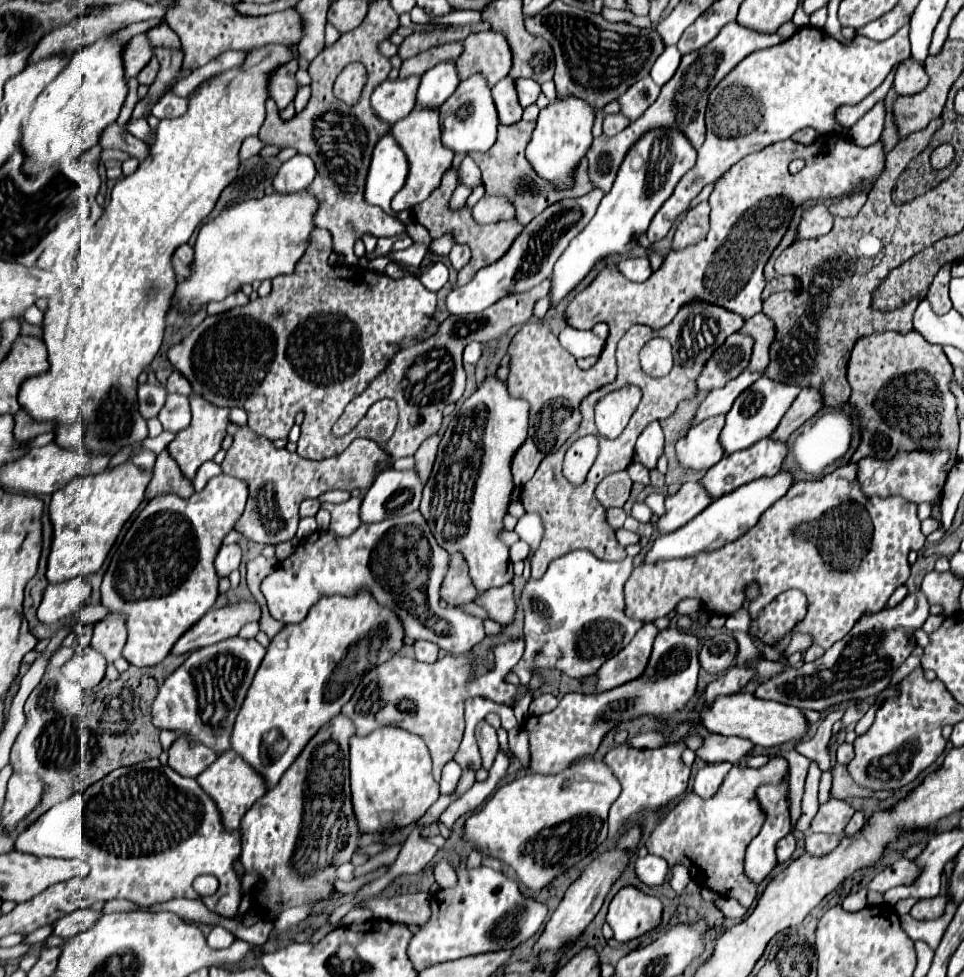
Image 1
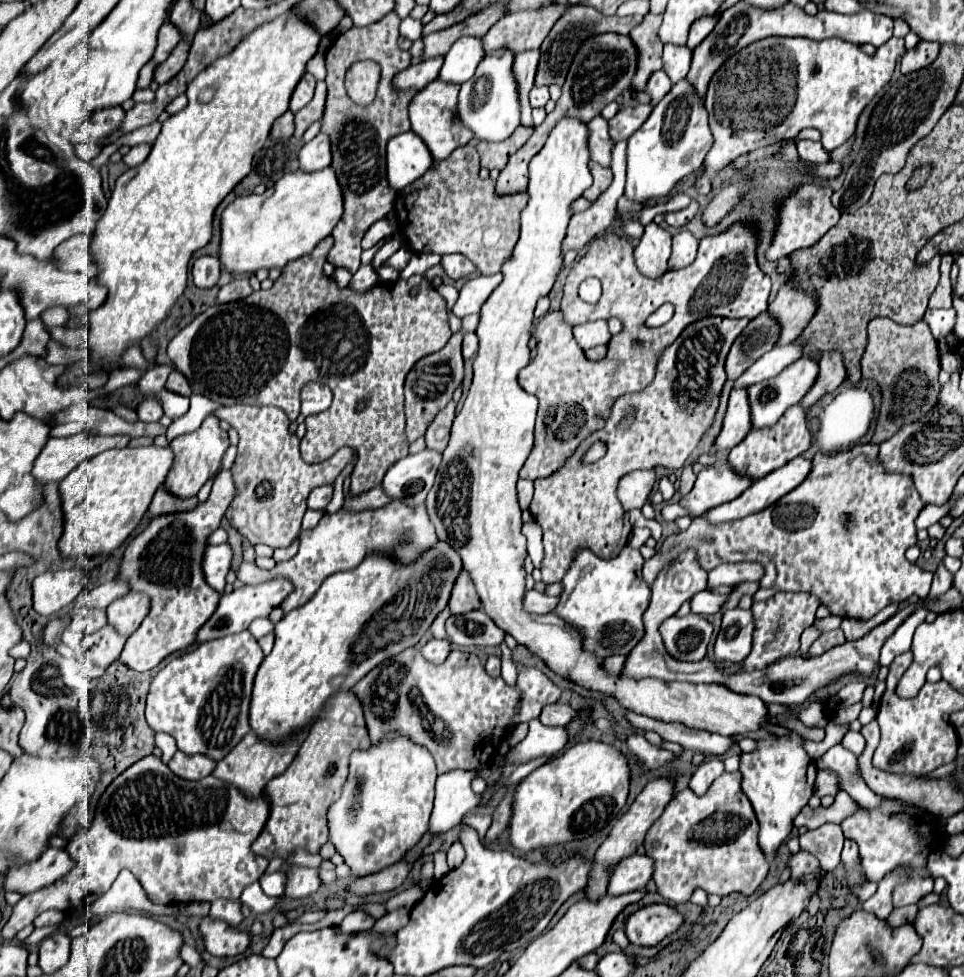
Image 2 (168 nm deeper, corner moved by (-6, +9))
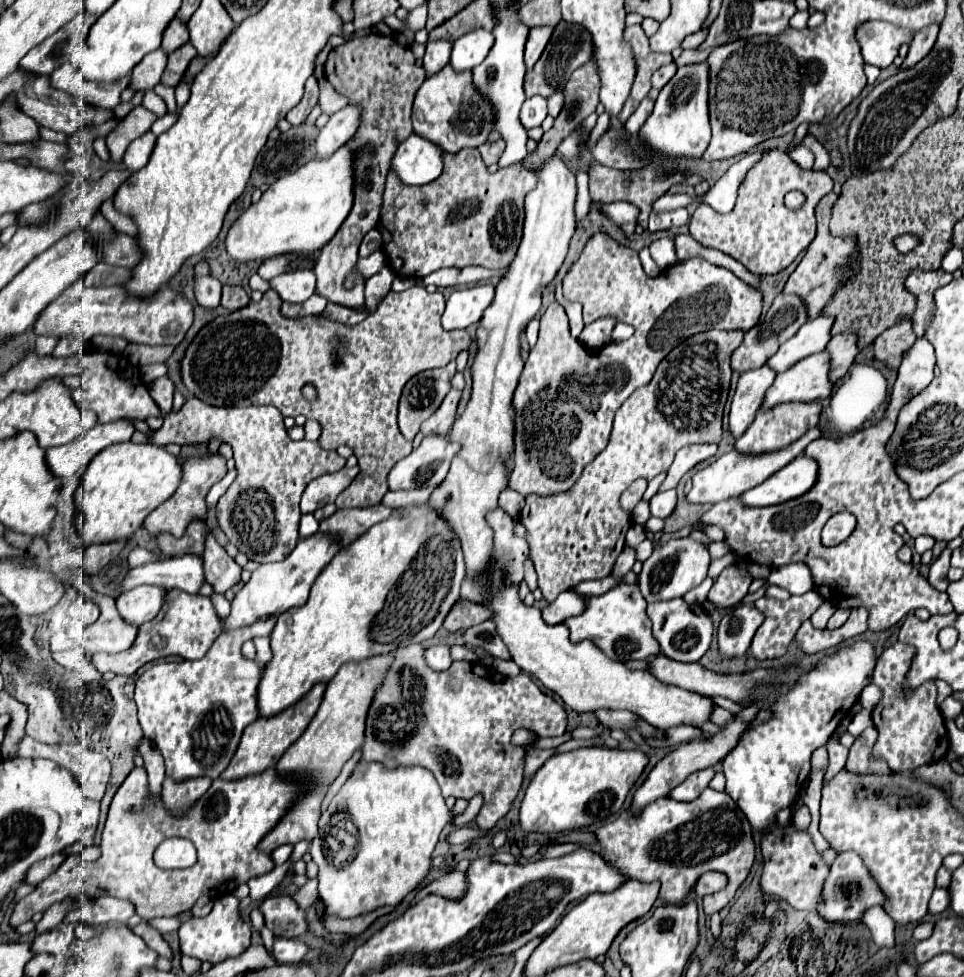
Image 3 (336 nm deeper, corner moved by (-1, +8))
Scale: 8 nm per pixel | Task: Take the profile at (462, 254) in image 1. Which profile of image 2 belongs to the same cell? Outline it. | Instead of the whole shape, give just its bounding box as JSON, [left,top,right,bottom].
[441,254,475,280]

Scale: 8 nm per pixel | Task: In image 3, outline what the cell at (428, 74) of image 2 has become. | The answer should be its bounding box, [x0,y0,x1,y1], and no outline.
[424,39,452,75]

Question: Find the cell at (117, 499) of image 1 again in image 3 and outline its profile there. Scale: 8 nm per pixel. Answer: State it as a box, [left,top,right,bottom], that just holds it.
[74,441,180,545]

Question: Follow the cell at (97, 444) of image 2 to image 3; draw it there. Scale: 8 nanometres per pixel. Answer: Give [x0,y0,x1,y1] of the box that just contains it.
[46,419,134,477]

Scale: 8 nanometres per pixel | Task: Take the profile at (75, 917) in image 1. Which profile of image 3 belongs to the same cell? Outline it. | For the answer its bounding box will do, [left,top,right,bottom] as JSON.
[248,861,290,903]

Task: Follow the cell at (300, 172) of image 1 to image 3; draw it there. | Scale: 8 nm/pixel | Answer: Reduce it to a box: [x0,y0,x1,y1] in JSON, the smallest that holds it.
[316,105,360,157]

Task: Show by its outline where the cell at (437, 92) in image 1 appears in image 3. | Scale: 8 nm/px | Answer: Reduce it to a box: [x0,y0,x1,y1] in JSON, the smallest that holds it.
[450,29,494,71]

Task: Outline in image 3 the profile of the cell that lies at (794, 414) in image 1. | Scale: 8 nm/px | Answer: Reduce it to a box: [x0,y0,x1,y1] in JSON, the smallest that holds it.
[826,333,860,383]

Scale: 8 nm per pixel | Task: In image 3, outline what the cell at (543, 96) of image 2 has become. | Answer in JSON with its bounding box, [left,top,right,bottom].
[520,95,548,131]

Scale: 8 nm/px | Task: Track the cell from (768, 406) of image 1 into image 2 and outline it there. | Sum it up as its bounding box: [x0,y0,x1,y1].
[747,358,819,428]

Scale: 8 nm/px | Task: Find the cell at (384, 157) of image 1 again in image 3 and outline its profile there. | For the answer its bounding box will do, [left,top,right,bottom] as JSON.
[392,133,442,185]

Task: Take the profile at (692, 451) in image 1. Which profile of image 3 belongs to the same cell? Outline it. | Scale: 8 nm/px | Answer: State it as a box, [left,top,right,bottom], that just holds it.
[730,365,776,439]

